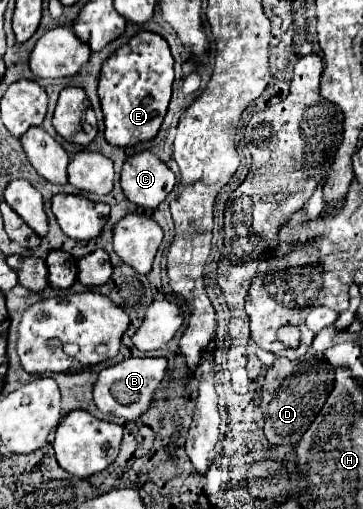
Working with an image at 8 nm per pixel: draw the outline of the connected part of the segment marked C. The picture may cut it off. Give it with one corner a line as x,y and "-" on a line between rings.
141,151
123,163
121,187
125,197
141,207
157,209
175,185
173,171
151,151

